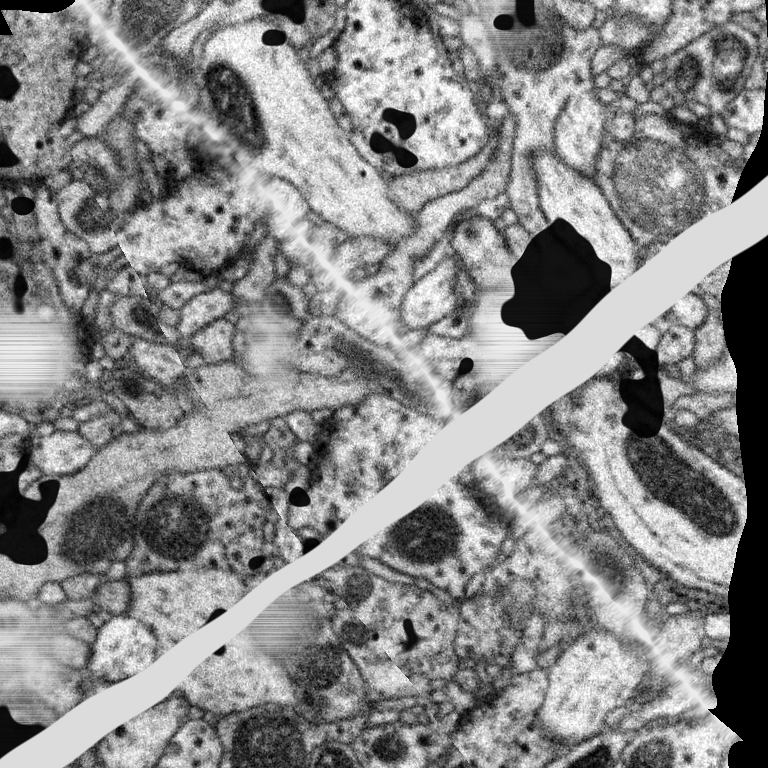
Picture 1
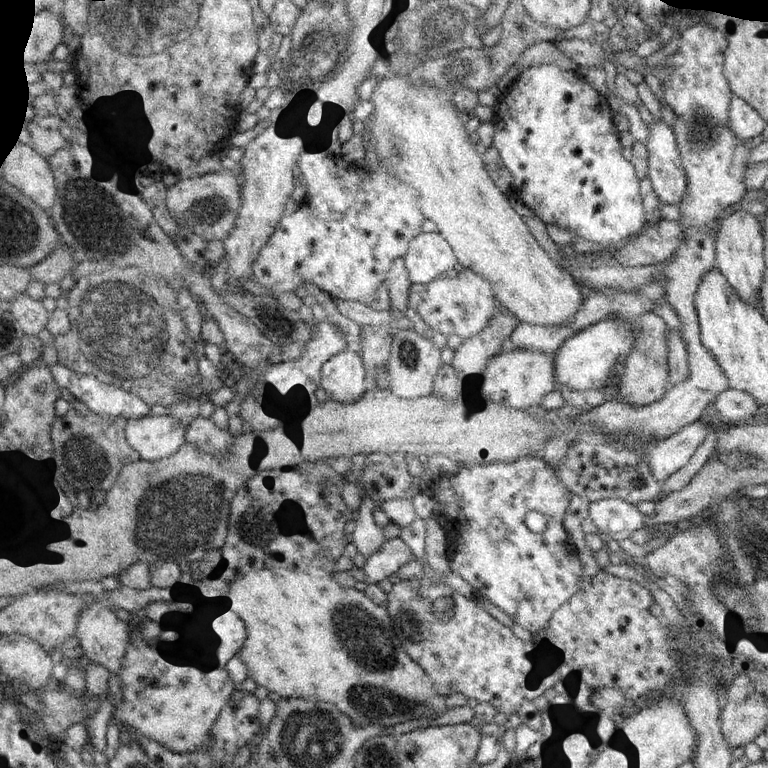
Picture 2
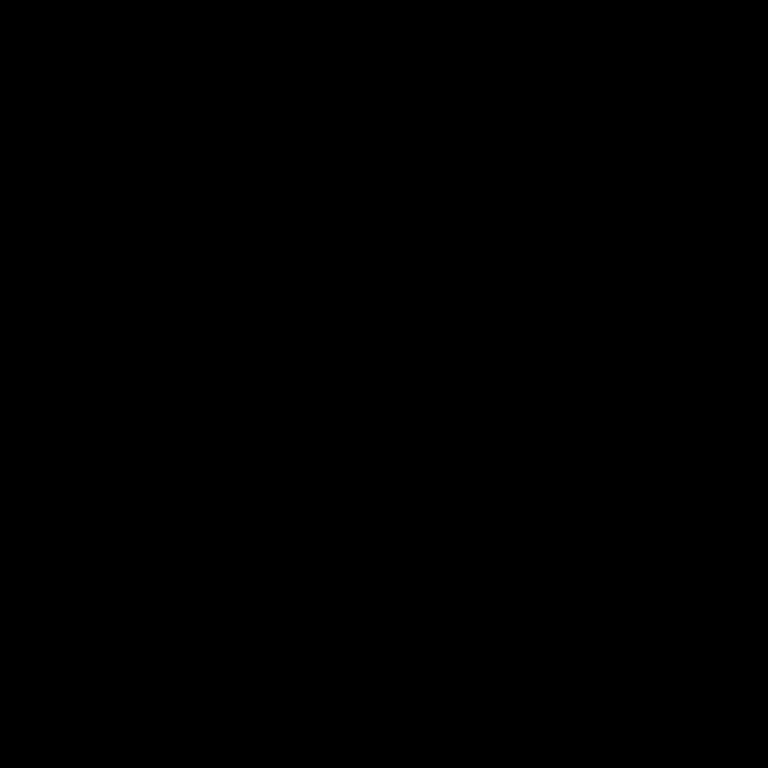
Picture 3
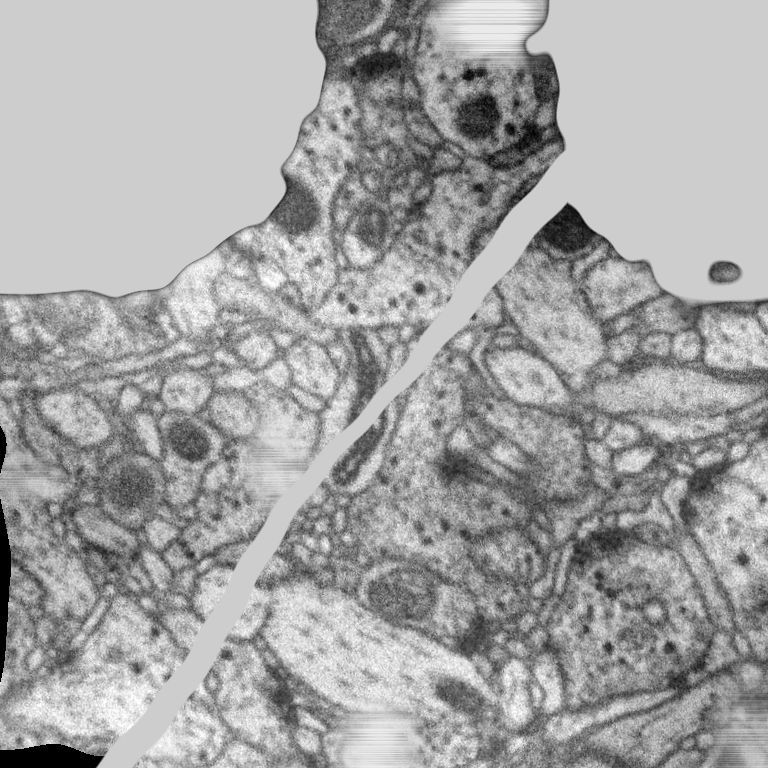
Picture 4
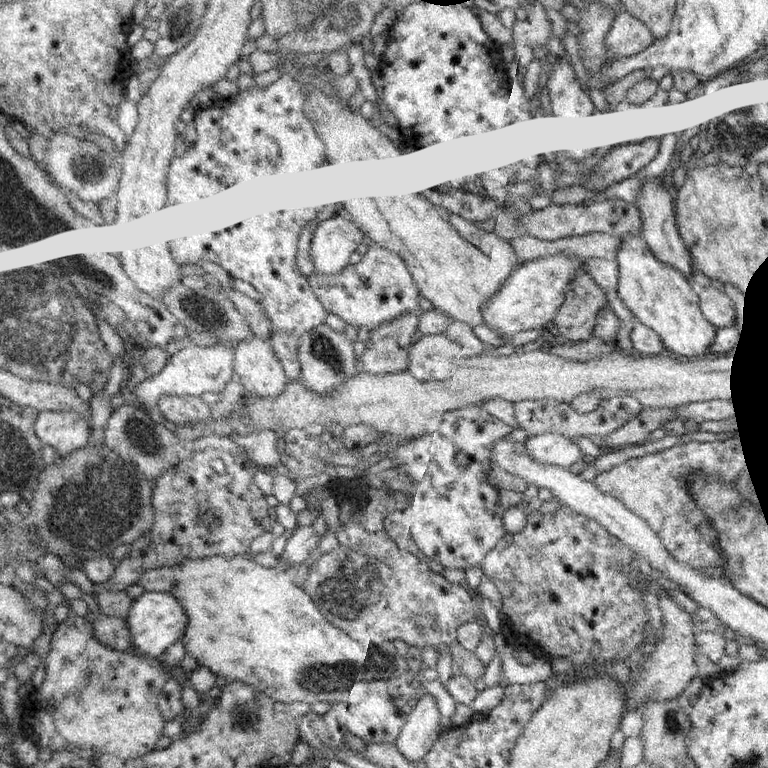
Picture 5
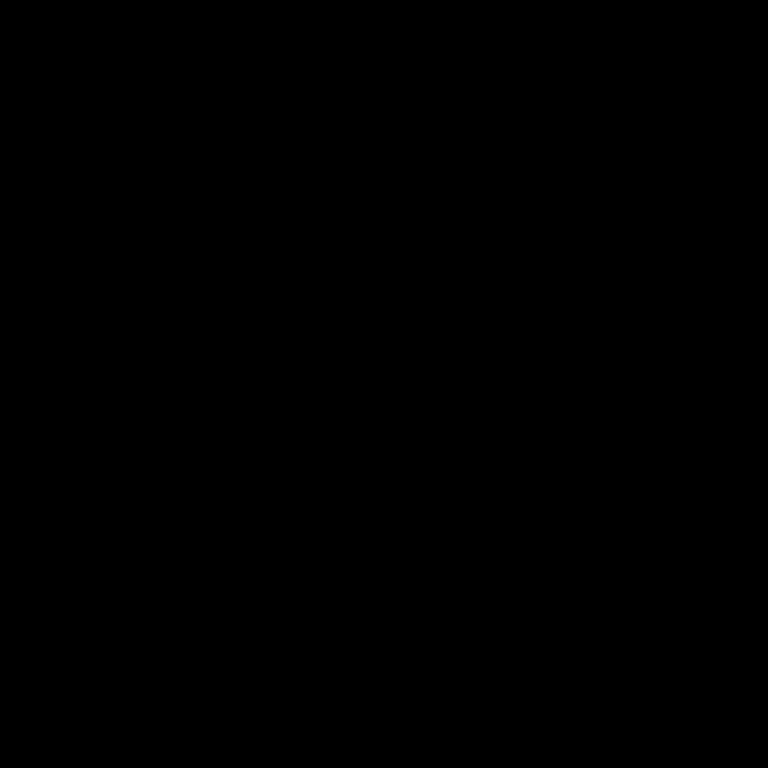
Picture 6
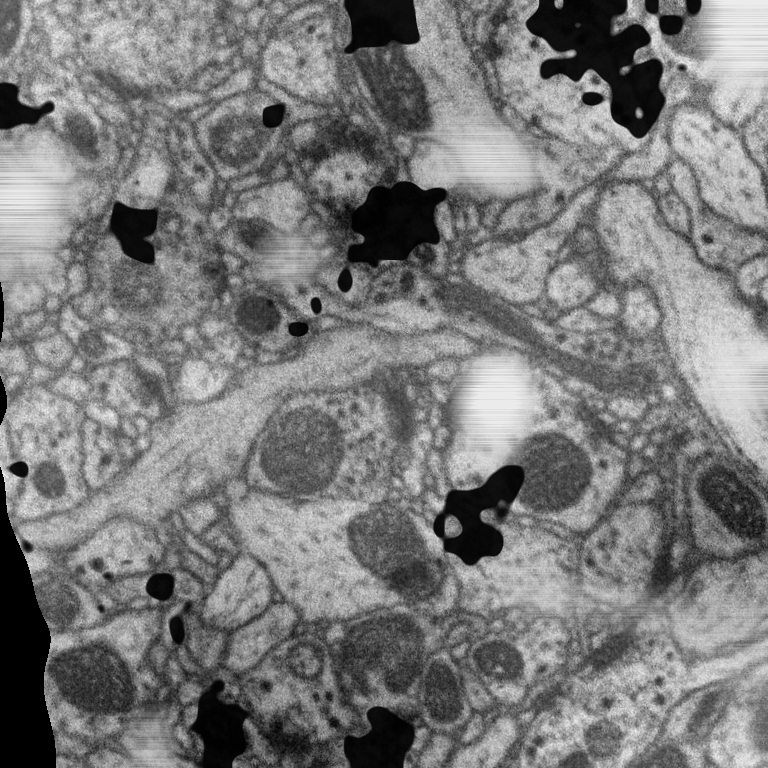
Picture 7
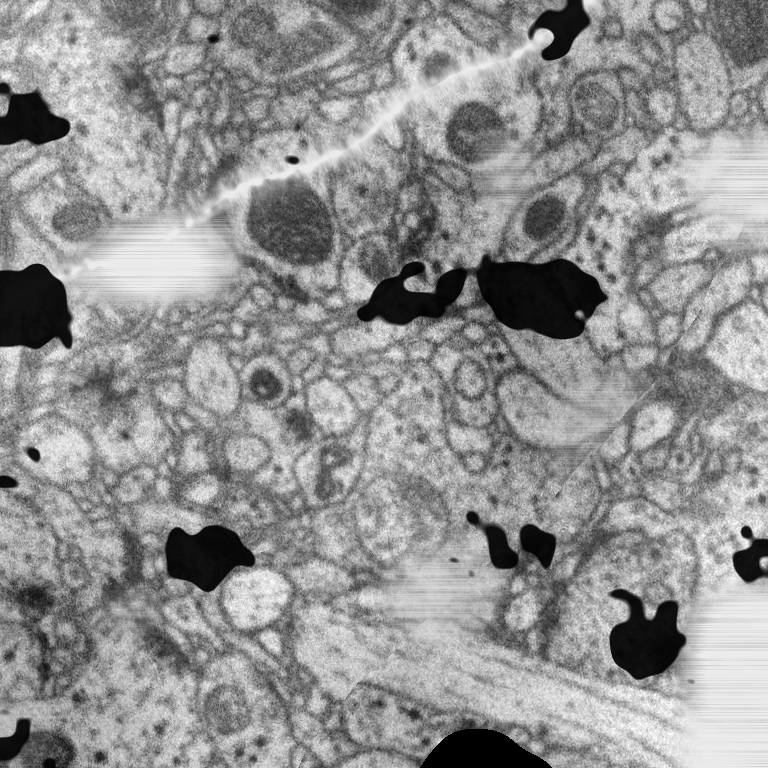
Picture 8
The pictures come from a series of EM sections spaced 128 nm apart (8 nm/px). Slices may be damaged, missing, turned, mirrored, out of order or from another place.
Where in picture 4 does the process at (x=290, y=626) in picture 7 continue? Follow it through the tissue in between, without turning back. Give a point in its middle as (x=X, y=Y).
(x=132, y=683)

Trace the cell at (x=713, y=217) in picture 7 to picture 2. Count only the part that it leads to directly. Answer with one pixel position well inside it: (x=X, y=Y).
(x=717, y=162)

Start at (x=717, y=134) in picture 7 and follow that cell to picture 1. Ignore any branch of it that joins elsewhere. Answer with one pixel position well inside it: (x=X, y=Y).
(x=574, y=207)

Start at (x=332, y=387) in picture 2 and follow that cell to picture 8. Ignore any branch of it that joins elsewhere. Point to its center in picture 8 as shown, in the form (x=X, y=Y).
(x=331, y=405)

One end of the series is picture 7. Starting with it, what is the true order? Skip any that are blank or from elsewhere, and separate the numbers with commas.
7, 1, 2, 5, 4, 8

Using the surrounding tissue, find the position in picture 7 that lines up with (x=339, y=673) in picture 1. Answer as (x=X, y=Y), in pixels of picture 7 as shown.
(x=447, y=588)

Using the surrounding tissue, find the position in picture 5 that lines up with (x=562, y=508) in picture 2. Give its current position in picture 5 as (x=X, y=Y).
(x=489, y=444)

